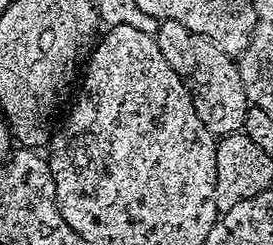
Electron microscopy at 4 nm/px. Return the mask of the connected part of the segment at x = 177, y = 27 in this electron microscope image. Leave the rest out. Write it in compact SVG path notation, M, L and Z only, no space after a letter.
M159 22L154 36L166 63L170 63L170 67L174 67L174 71L187 80L194 111L198 119L206 123L206 131L210 131L217 139L241 132L250 106L239 64L210 39L190 31L190 27L182 27L182 23Z

